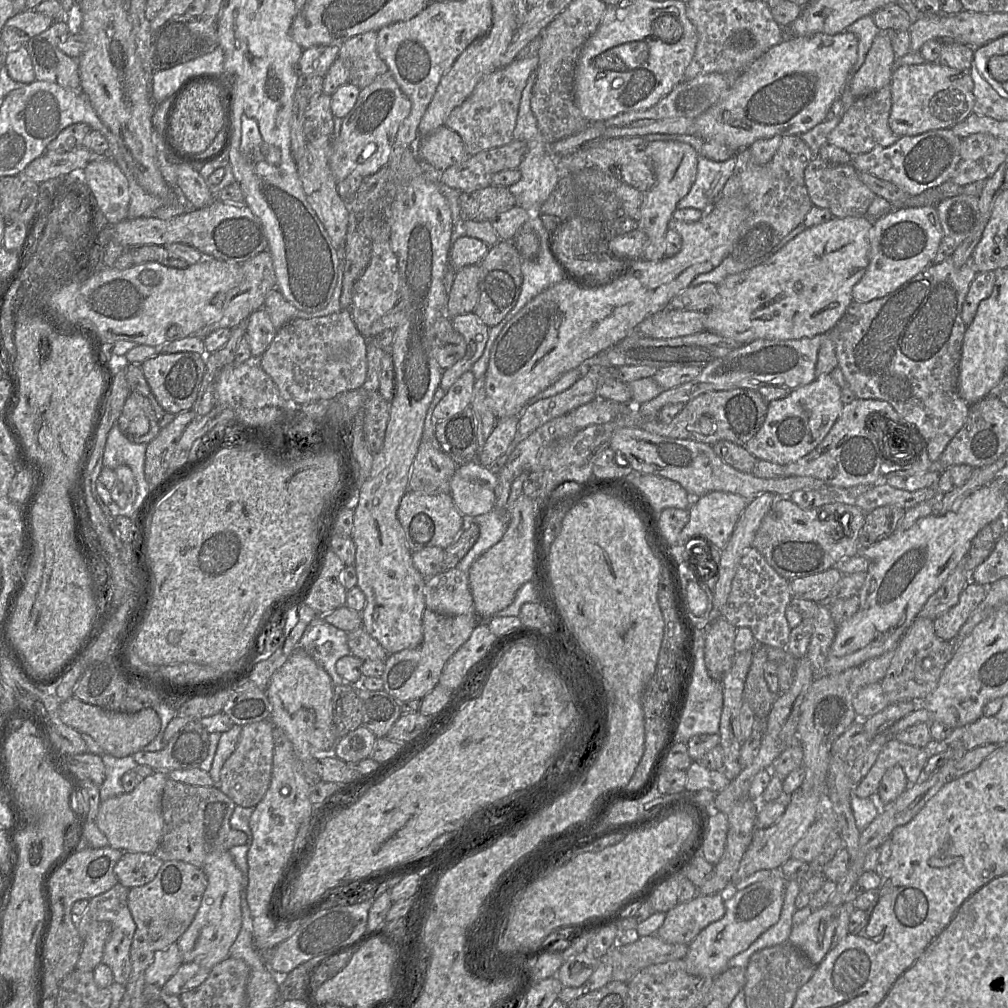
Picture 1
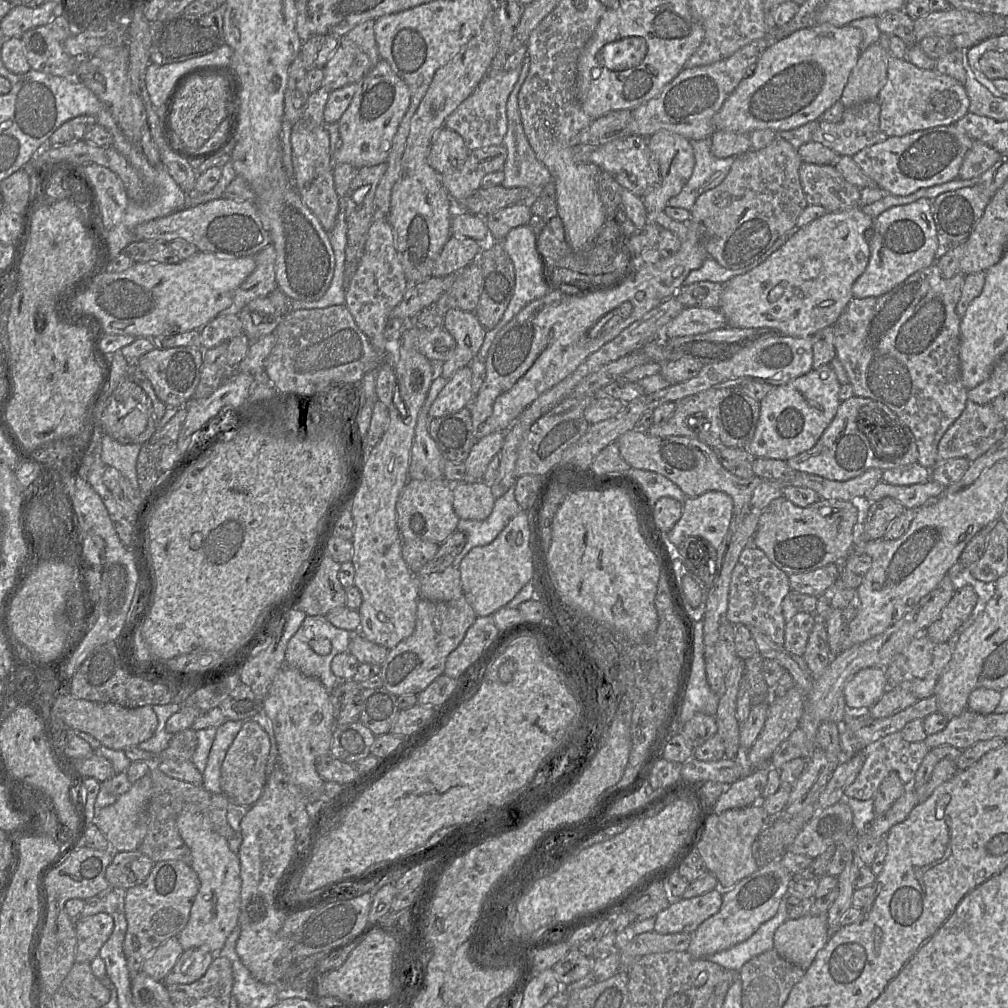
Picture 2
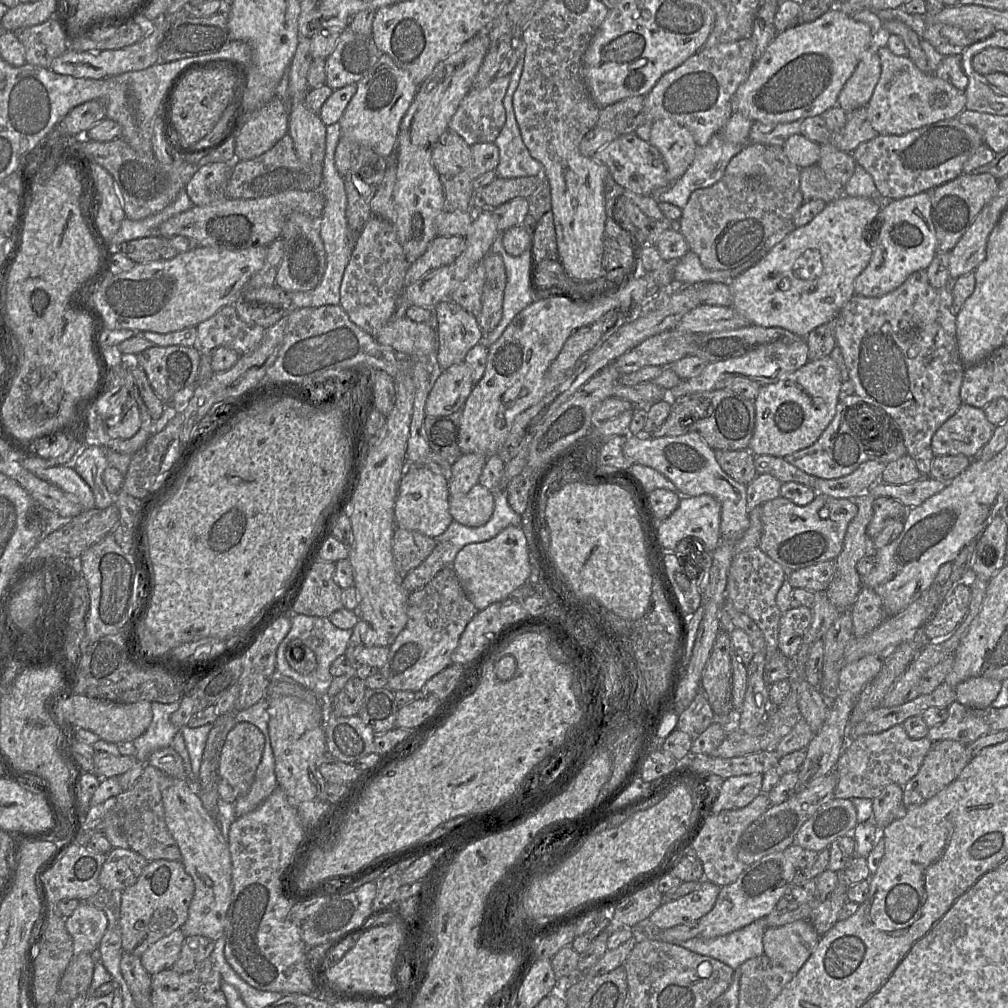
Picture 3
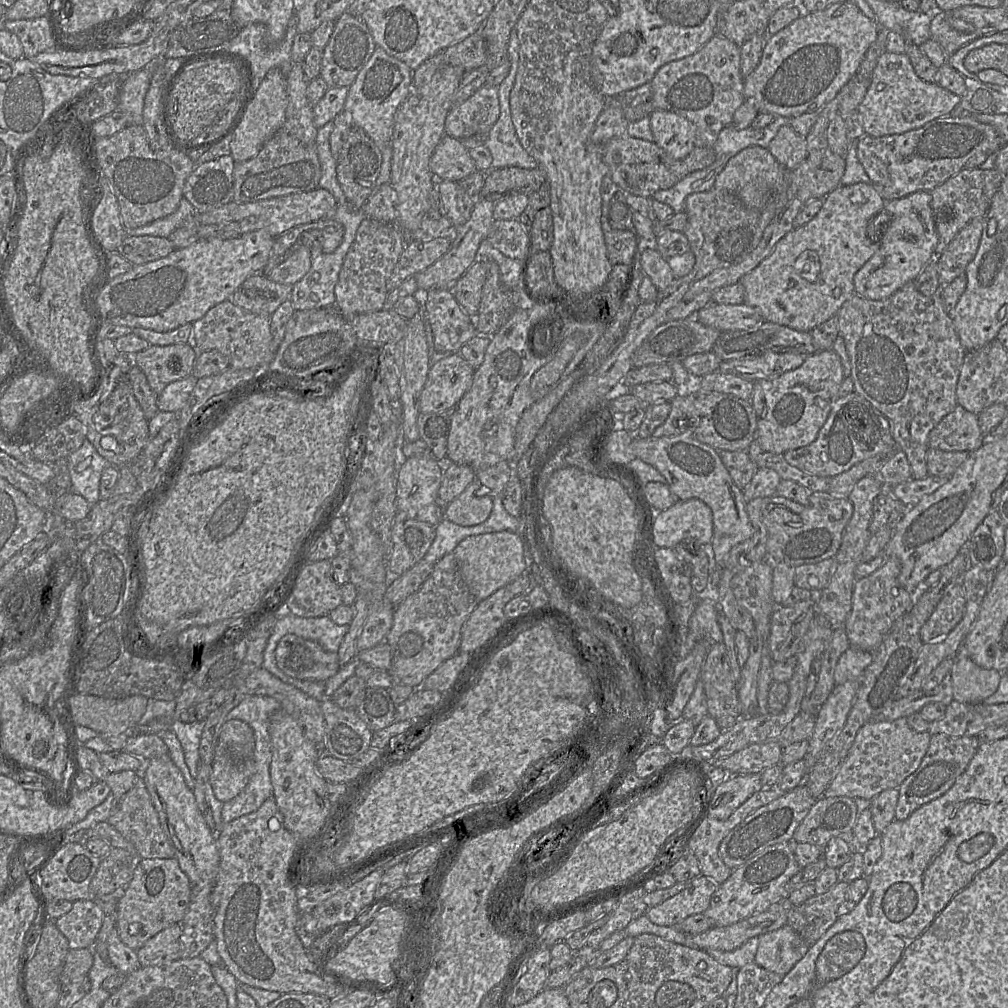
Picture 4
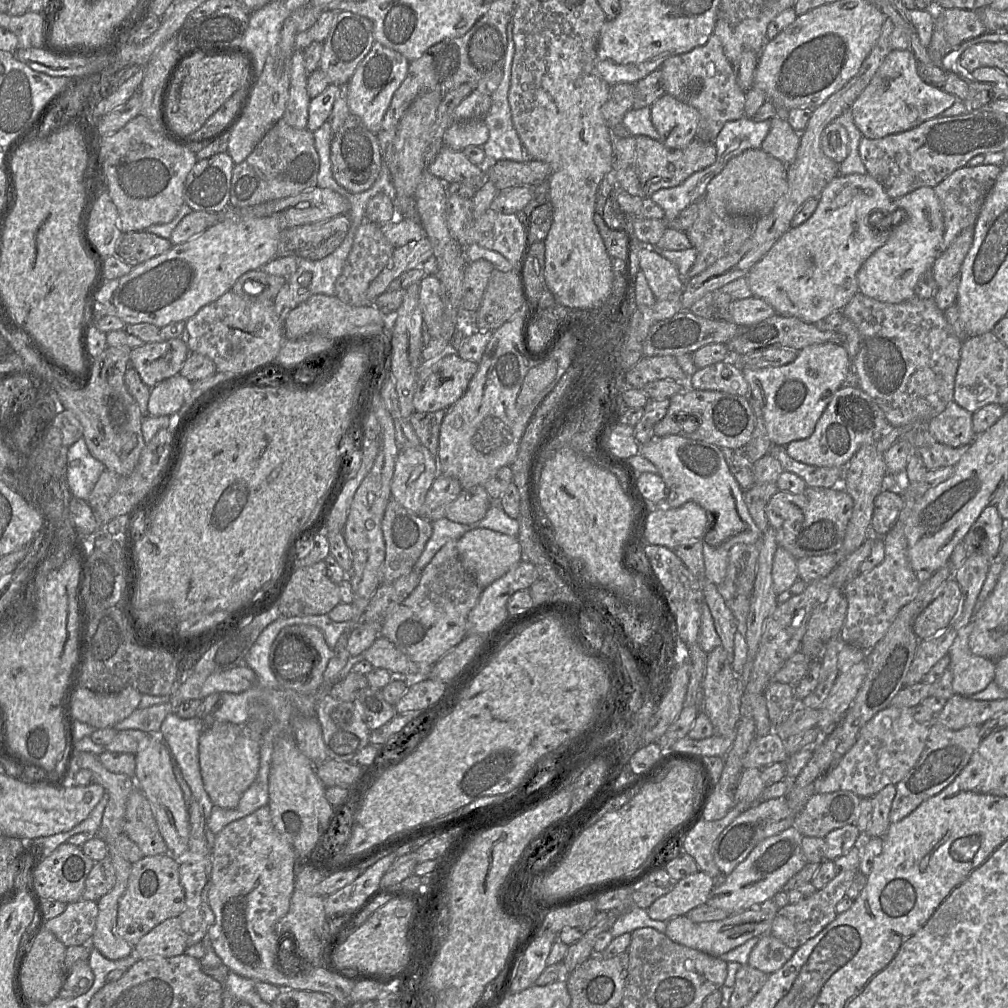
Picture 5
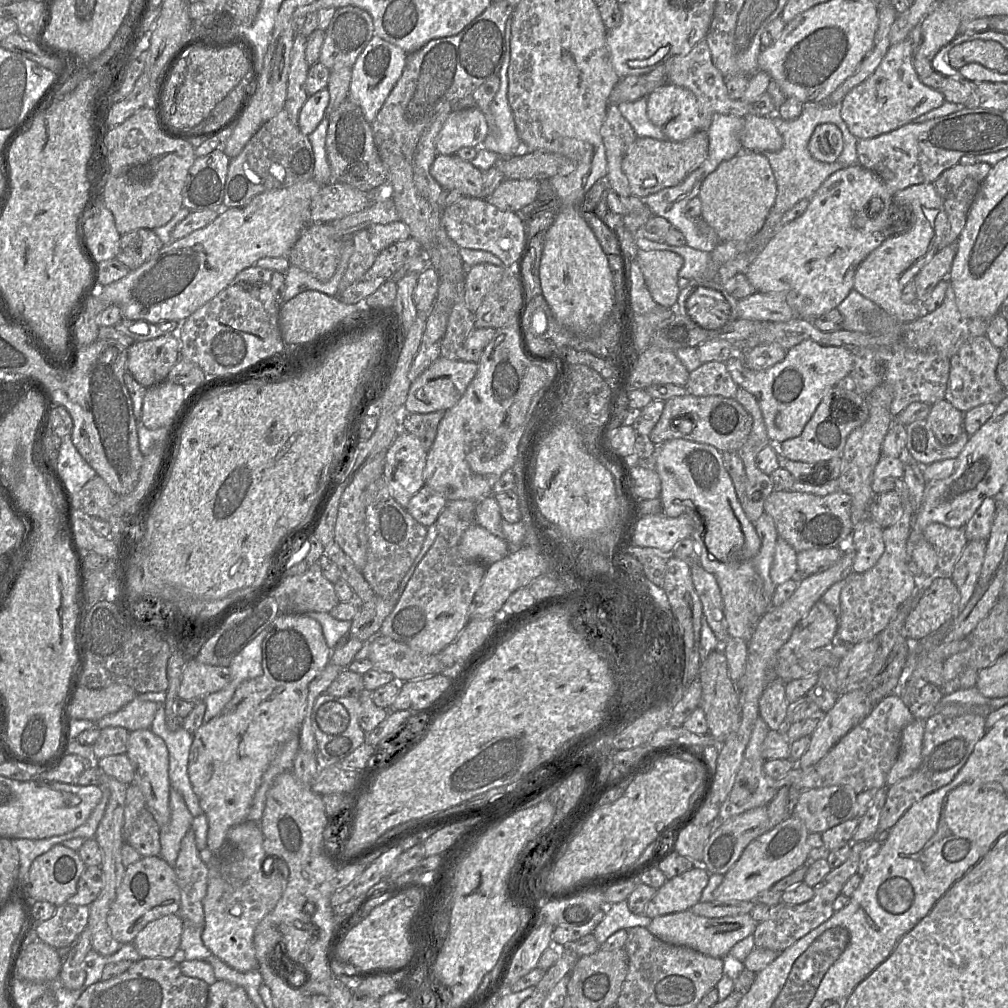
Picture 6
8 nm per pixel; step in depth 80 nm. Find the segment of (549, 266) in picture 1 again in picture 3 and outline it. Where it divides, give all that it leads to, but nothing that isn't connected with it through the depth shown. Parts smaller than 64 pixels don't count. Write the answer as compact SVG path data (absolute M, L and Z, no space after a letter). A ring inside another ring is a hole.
M499 232L491 245L490 252L502 257L506 269L506 286L503 297L503 314L499 324L489 333L482 332L481 344L489 348L502 335L512 319L543 294L534 284L532 272L534 260L531 248L519 256L509 255Z

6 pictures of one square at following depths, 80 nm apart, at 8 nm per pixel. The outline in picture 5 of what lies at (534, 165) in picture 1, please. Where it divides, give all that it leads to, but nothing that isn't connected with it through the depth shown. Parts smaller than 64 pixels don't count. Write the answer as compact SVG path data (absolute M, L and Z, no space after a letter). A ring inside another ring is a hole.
M513 21L507 25L507 51L503 64L503 78L491 95L491 107L484 118L488 128L488 140L482 146L489 160L512 160L526 162L533 159L523 146L514 127L508 92L511 85L511 70L515 54Z

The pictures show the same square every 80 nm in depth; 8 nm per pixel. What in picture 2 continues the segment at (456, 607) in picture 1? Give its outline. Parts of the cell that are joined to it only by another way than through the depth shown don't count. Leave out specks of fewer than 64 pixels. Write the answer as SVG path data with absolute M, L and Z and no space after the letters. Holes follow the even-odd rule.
M452 565L442 572L419 578L422 598L435 602L447 602L463 596L459 567Z

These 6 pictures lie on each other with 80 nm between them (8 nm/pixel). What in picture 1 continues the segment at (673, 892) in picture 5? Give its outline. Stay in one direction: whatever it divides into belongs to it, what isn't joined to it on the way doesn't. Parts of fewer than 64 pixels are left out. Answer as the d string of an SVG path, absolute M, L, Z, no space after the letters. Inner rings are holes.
M698 894L690 901L679 902L665 913L658 937L667 943L689 945L704 928L725 915L726 894Z

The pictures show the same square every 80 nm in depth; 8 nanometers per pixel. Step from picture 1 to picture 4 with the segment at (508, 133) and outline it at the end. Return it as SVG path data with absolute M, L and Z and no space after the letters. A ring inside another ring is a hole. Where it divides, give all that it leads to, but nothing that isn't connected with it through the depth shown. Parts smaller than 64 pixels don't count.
M484 85L459 106L452 107L445 121L445 134L458 140L487 136L499 118L498 86Z

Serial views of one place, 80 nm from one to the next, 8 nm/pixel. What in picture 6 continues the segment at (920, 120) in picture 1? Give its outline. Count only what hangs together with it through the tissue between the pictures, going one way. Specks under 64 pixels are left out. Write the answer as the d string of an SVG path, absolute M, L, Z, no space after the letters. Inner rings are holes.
M907 38L890 45L876 70L840 103L840 115L858 140L870 139L912 123L946 102L940 90L924 85L913 66L913 43Z

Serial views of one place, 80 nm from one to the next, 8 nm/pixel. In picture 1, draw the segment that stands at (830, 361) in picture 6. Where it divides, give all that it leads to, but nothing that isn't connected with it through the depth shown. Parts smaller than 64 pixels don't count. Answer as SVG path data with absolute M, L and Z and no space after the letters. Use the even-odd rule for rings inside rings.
M820 374L811 383L791 390L782 398L768 403L765 420L757 433L745 444L745 448L757 459L786 465L810 453L828 434L837 420L843 403L841 388L830 374Z

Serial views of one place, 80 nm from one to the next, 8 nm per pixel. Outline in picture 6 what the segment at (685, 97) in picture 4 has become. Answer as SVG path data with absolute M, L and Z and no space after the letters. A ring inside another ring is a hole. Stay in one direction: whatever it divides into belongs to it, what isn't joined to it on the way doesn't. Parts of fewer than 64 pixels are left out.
M705 40L699 42L685 55L675 55L667 59L664 64L669 83L690 90L696 97L700 110L699 131L707 131L714 114L726 114L745 117L751 113L751 104L741 99L733 100L729 97L726 78L712 61L709 46Z

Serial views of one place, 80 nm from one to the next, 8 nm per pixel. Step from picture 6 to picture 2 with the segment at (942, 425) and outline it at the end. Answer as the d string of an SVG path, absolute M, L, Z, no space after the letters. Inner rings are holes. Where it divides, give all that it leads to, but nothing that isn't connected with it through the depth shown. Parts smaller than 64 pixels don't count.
M967 400L961 415L947 429L938 443L936 463L952 458L965 458L973 462L1002 440L1006 428L1007 422L994 412L991 404L980 405Z

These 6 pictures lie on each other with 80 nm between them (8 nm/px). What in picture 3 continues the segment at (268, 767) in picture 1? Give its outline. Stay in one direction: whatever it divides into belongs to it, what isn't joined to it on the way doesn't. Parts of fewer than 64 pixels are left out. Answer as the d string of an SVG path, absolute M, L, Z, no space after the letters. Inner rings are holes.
M238 722L227 734L220 754L219 775L232 786L238 796L245 795L251 787L264 745L263 733L249 722Z

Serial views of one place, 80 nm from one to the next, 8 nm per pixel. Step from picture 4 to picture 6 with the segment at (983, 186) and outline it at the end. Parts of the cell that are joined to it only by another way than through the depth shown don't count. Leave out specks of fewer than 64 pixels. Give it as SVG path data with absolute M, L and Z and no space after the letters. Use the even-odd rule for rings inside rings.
M988 163L957 164L944 171L934 182L948 216L947 232L939 250L957 242L980 185L991 170Z

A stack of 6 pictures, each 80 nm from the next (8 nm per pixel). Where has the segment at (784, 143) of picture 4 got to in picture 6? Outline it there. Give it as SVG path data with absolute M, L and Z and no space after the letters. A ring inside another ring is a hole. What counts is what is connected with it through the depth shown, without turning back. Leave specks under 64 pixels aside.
M750 113L743 120L740 141L745 151L774 152L782 148L783 138L774 124L773 116L764 117Z

